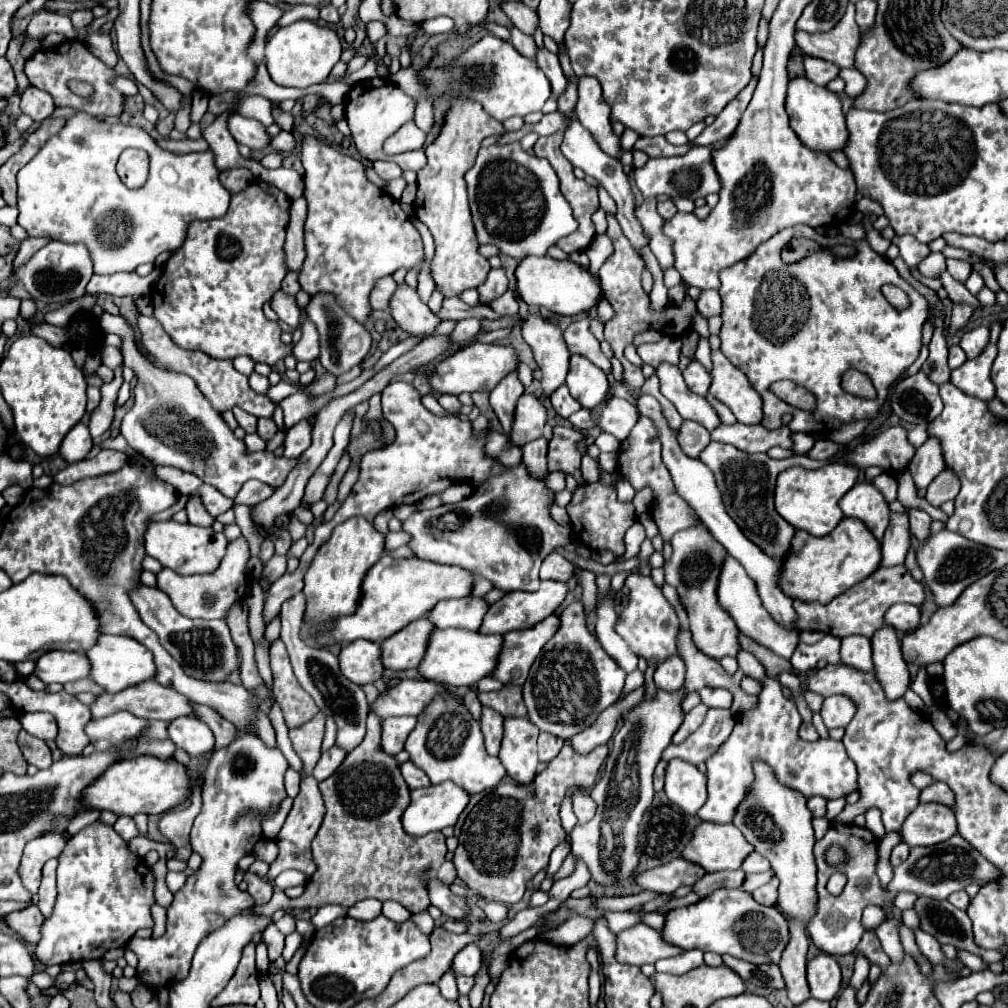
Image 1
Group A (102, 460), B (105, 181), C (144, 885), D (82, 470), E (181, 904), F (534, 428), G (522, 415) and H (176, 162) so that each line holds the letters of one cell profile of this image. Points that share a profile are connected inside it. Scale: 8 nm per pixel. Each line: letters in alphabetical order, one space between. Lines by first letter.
A D
B H
C
E
F G

